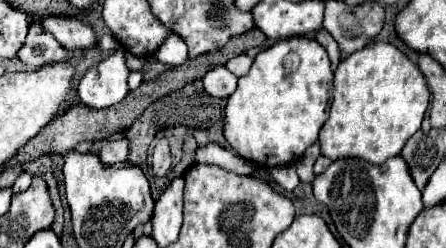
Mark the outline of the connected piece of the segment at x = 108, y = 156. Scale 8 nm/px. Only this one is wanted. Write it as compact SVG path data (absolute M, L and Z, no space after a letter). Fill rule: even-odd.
M118 137L110 143L106 143L98 155L100 155L100 161L102 163L120 163L120 161L128 161L128 153L130 153L130 141L126 137Z

